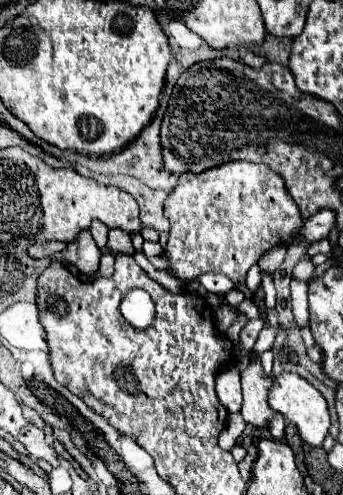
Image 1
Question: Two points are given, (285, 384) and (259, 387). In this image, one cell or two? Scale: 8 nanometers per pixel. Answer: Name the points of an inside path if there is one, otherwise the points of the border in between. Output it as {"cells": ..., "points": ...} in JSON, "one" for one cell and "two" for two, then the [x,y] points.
{"cells":"two","points":[[274,377],[268,403],[274,411],[278,411],[278,413],[285,417],[286,422]]}

